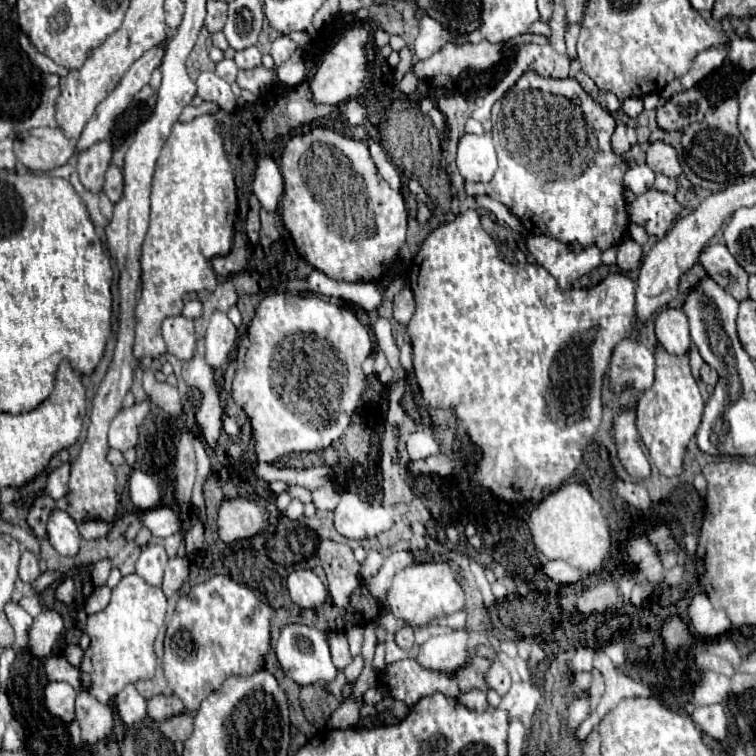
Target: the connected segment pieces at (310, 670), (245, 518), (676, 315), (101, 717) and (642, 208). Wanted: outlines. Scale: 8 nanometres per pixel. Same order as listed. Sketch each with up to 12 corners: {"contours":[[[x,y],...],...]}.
{"contours":[[[284,626],[276,644],[282,670],[300,686],[326,684],[338,668],[326,634]],[[248,498],[222,500],[218,534],[226,544],[264,528],[264,512]],[[664,308],[656,318],[656,340],[670,354],[692,344],[686,314]],[[86,690],[76,696],[82,740],[110,736],[114,714]],[[650,188],[626,210],[632,224],[664,238],[682,206]]]}

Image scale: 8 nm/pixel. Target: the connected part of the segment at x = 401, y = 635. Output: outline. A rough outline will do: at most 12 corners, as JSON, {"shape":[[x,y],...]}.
{"shape":[[414,630],[396,632],[396,644],[404,650],[414,646]]}

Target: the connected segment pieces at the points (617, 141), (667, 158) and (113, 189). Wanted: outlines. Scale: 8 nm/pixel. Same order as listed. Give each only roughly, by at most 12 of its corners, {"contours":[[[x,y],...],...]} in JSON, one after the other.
{"contours":[[[618,124],[612,142],[614,152],[630,150],[636,144],[636,132]],[[660,140],[646,150],[654,172],[676,178],[682,170],[676,150]],[[118,166],[106,172],[104,192],[118,202],[124,190],[124,176]]]}

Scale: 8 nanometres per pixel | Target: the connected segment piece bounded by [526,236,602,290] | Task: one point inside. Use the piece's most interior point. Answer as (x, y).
(566, 262)

